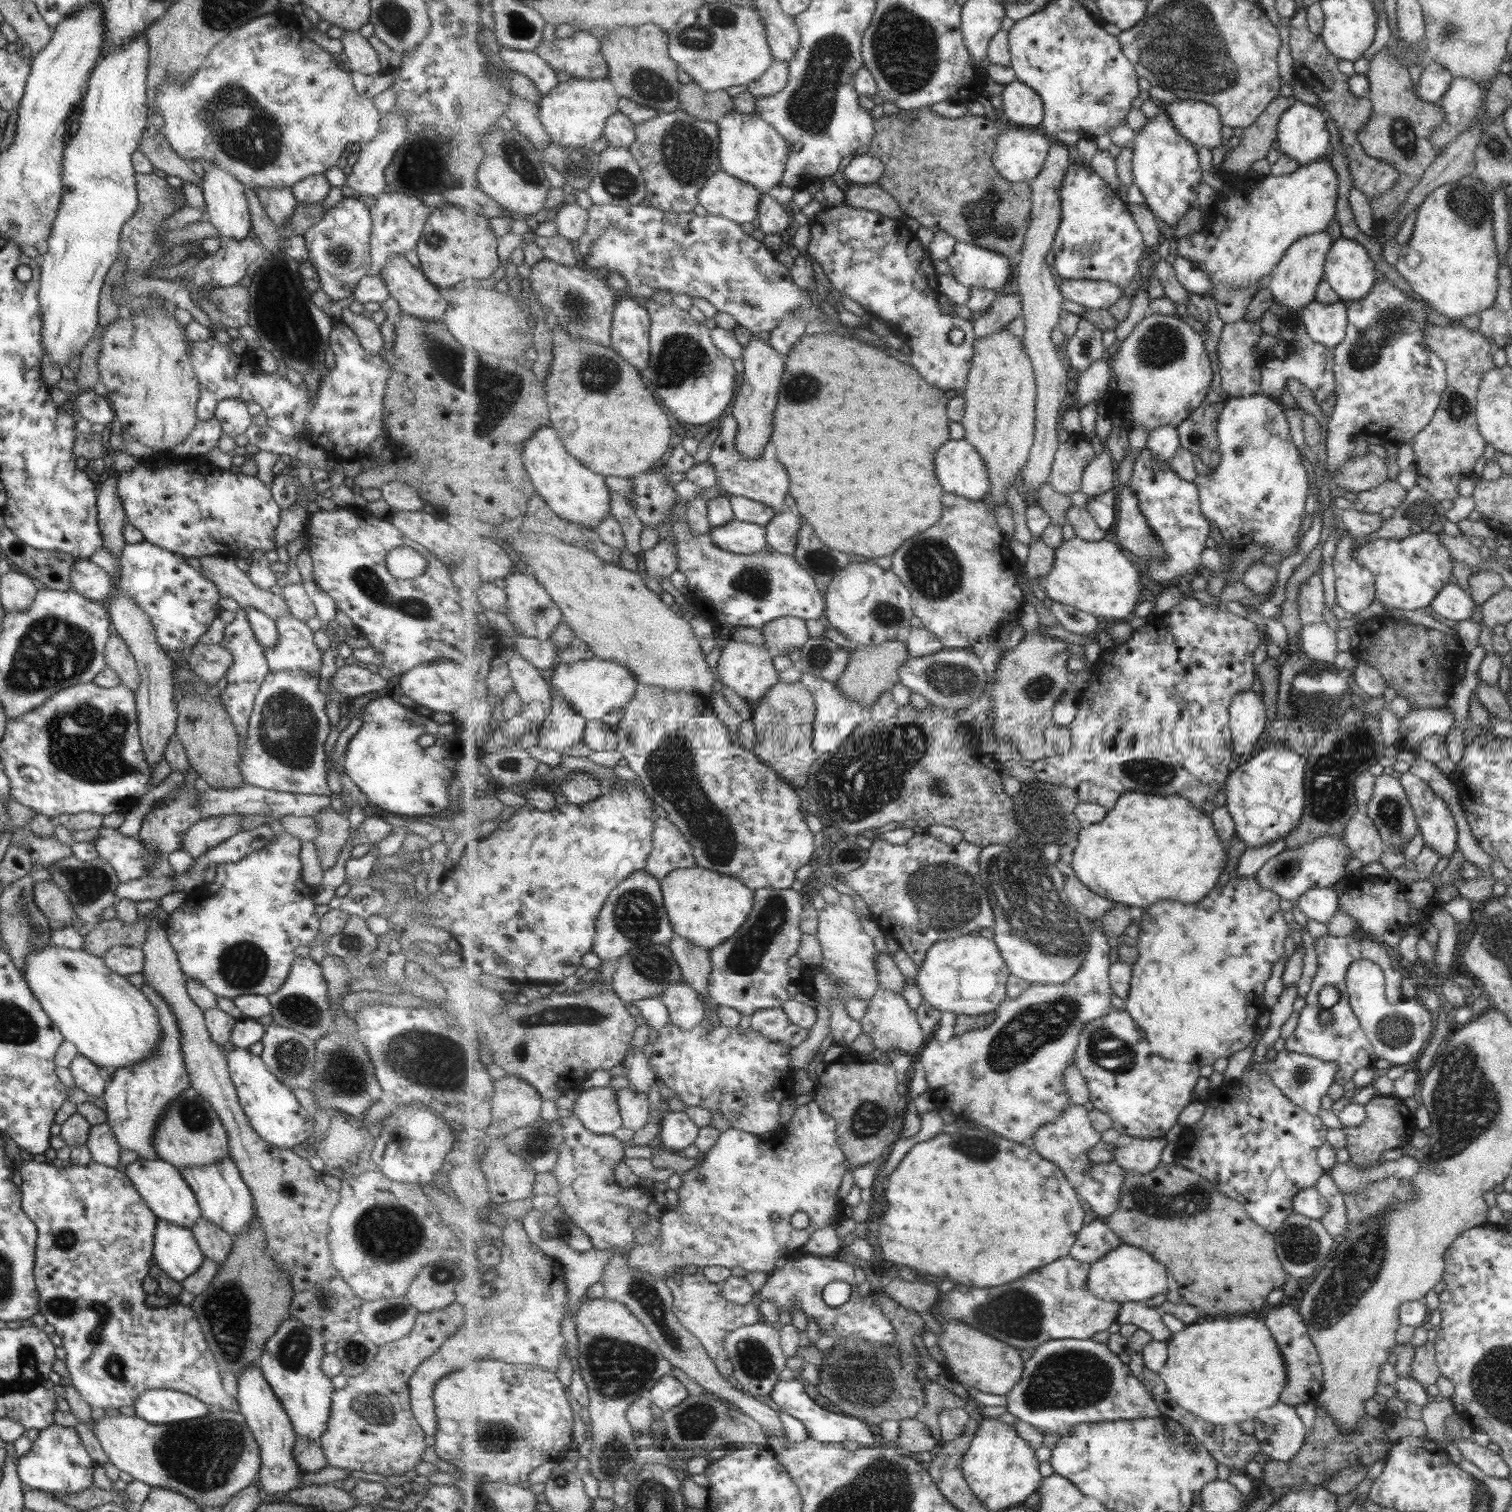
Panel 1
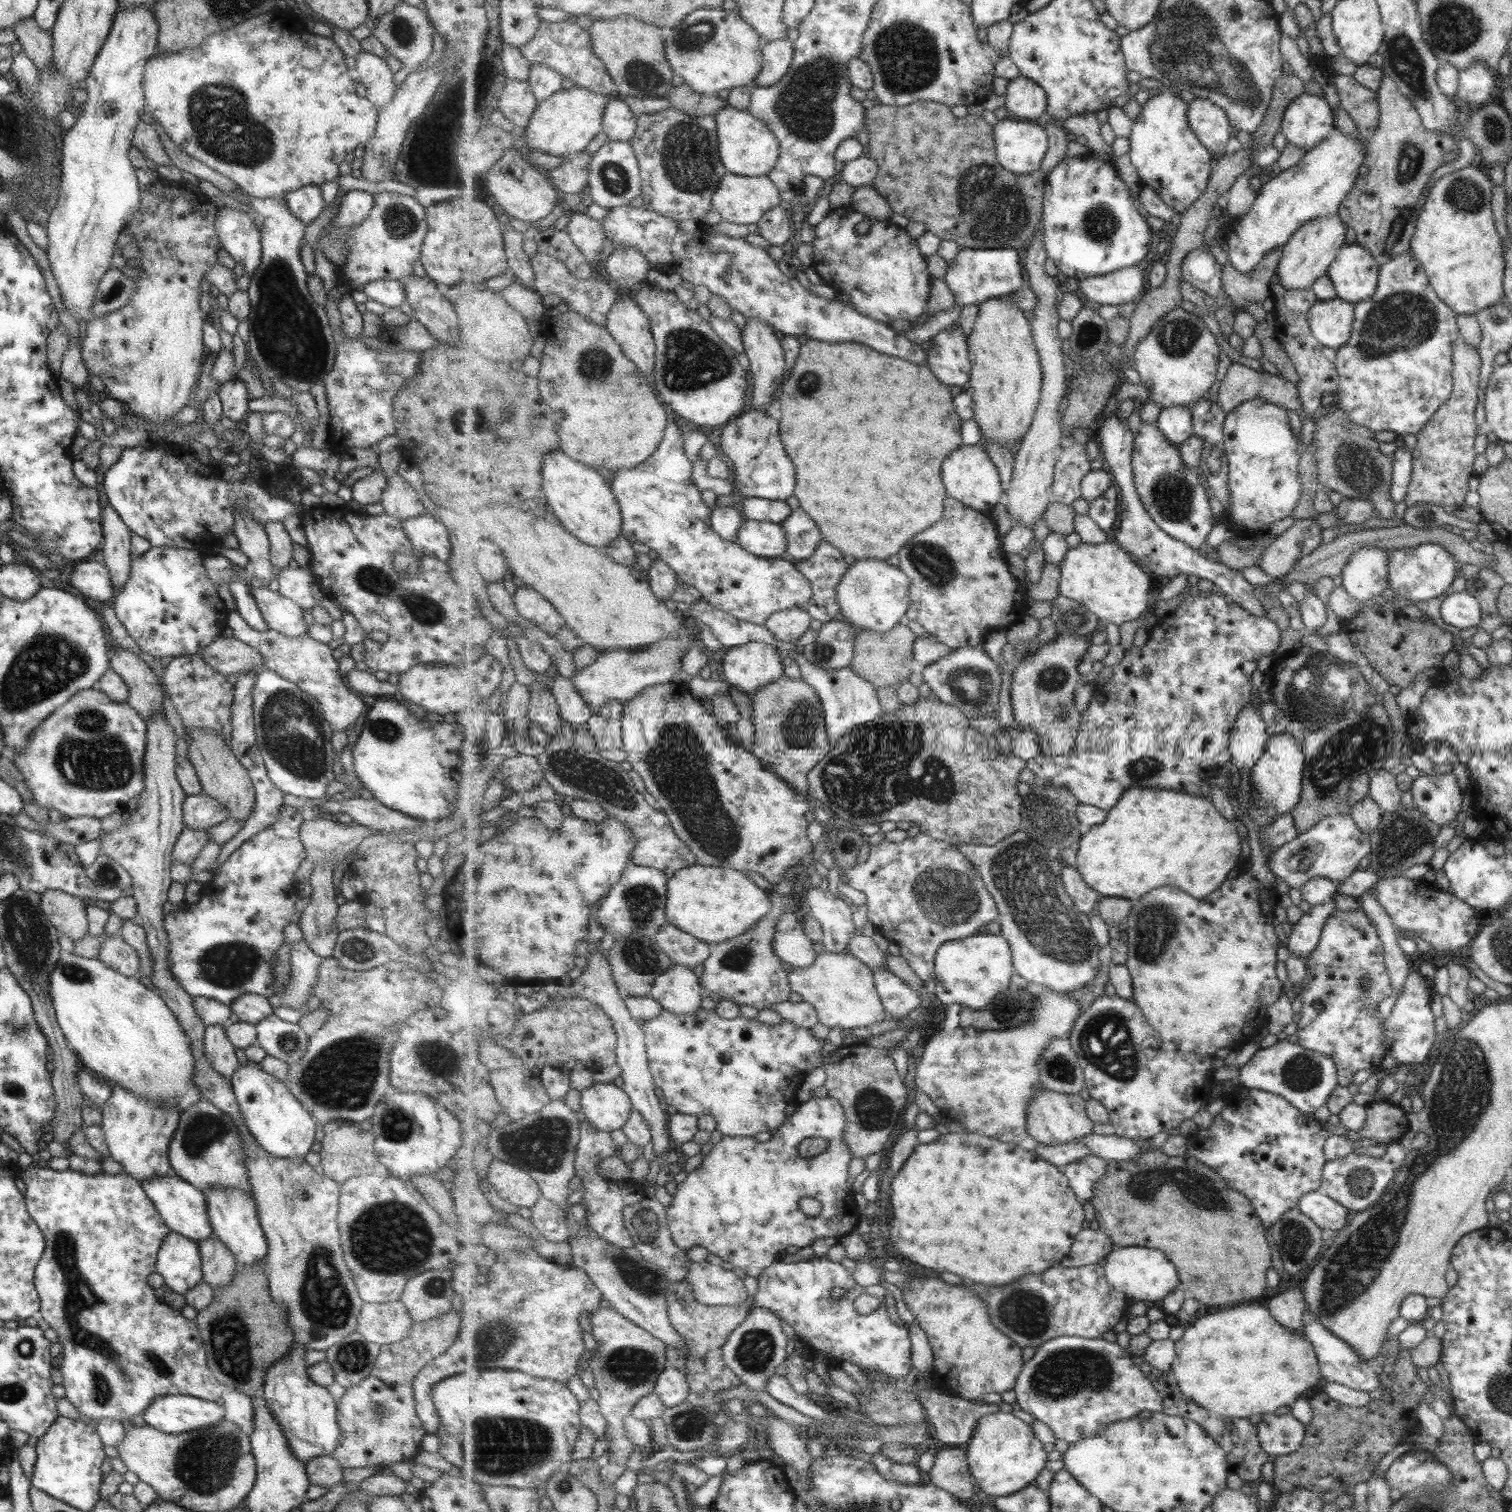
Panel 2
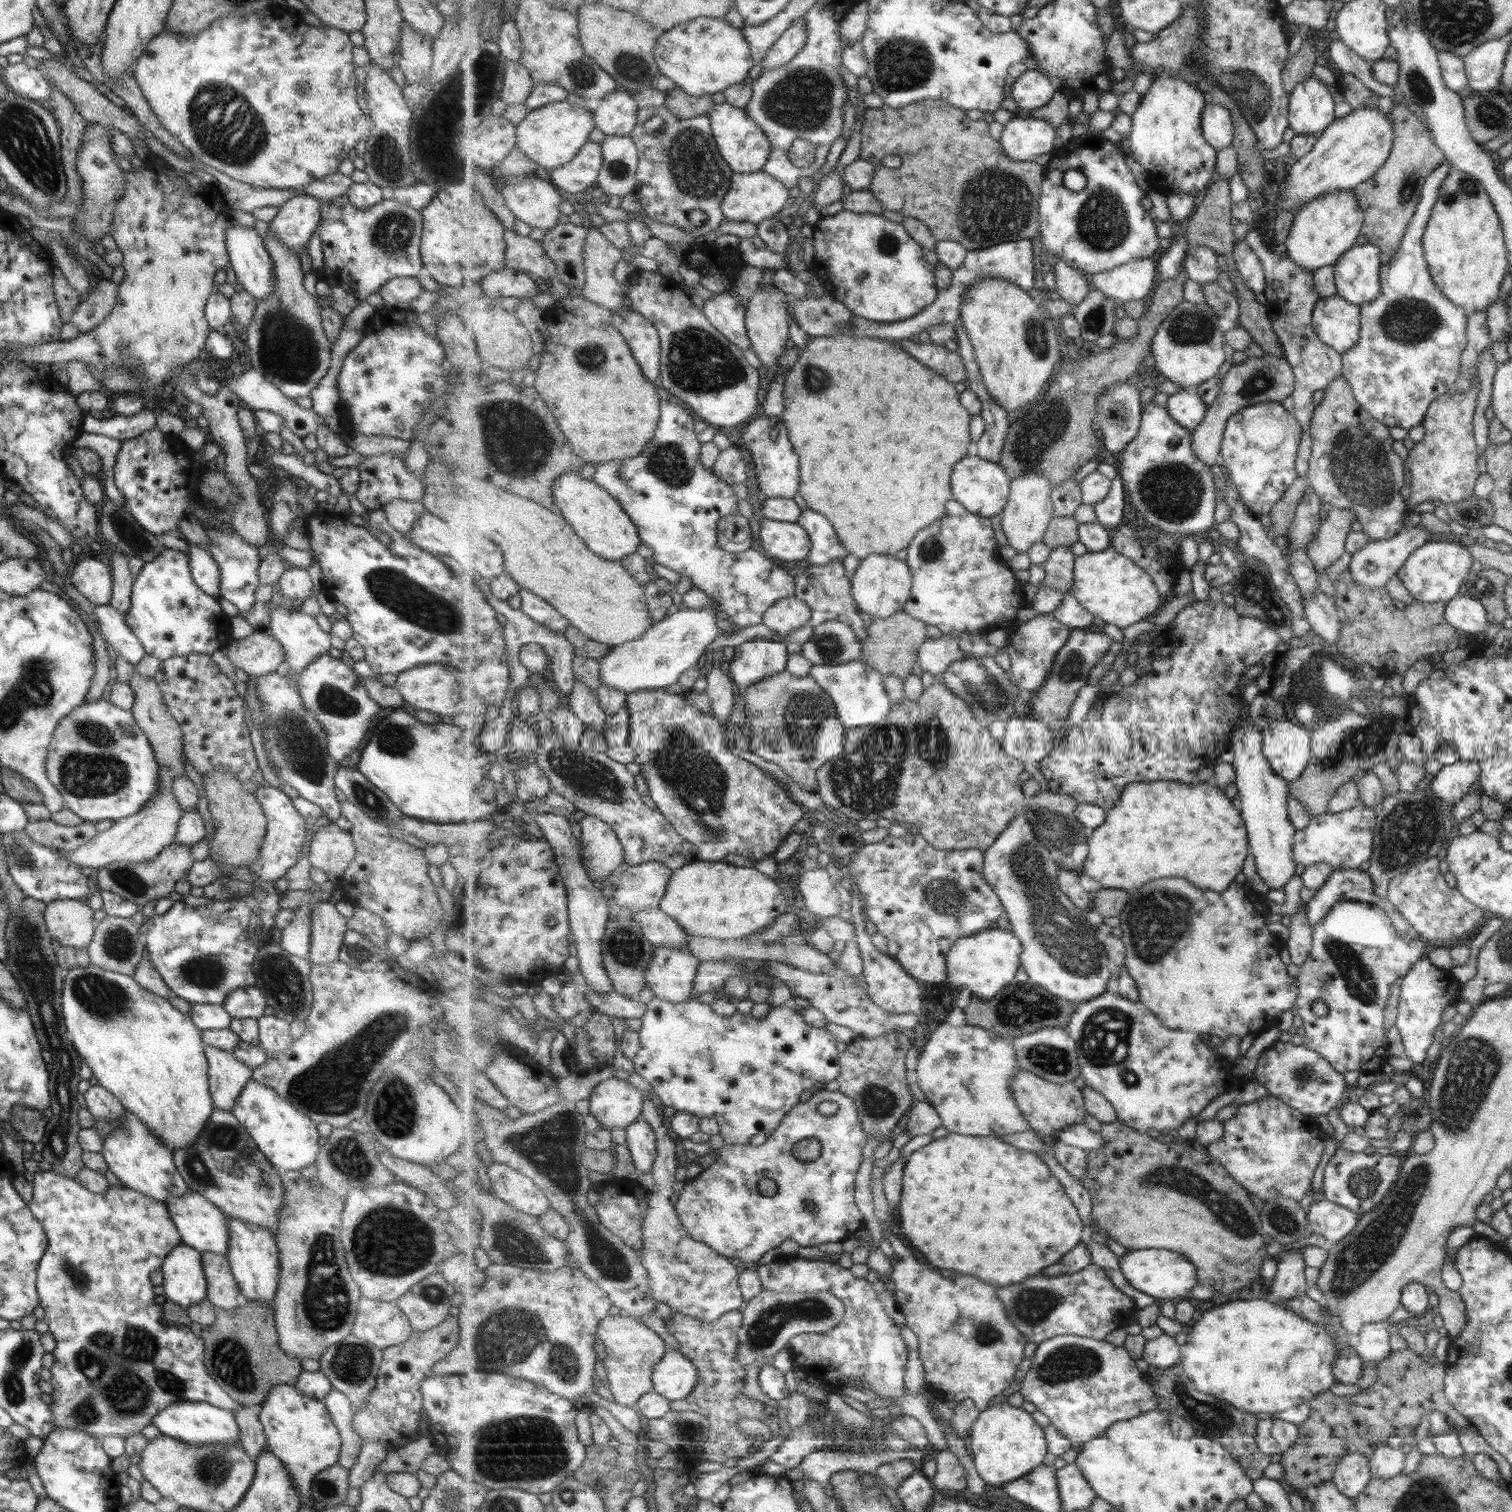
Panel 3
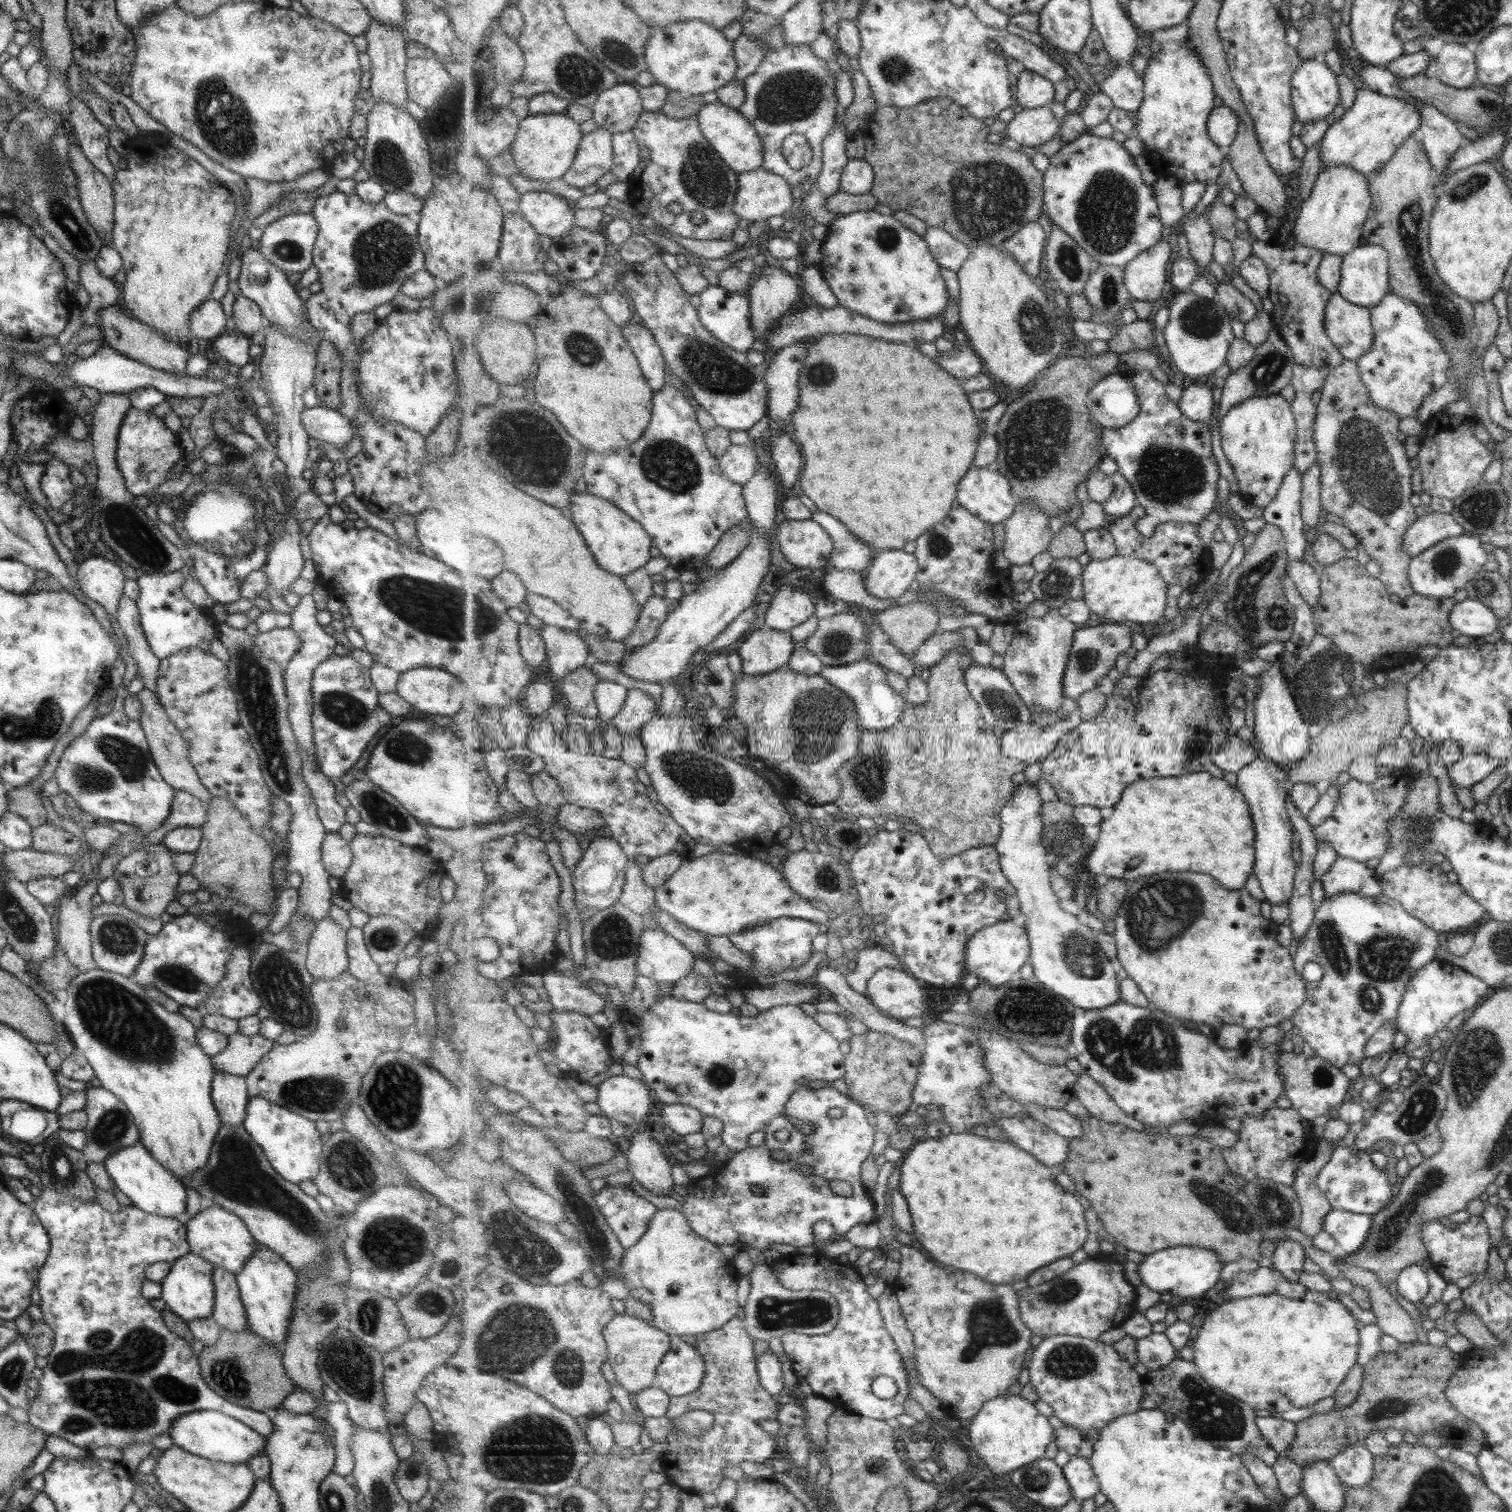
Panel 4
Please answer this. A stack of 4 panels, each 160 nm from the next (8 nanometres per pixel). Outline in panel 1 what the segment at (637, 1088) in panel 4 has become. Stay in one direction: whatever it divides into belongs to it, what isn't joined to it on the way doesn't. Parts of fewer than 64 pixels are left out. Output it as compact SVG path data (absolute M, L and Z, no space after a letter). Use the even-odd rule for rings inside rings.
M611 1087L583 1090L576 1099L573 1114L583 1121L587 1130L611 1135L623 1127L618 1098L619 1092Z

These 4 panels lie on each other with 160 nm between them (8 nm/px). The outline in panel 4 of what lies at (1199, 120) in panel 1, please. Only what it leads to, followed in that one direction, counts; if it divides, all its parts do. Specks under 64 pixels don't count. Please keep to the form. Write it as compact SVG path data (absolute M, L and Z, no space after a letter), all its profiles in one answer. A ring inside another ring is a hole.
M1216 106L1211 112L1208 122L1208 132L1215 144L1227 150L1236 139L1239 132L1239 116L1228 106Z

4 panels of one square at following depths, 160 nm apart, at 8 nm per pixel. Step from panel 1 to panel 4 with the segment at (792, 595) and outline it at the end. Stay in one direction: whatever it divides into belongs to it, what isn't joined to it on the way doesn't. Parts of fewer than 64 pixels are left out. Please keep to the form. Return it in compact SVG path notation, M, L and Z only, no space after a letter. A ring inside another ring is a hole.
M665 385L654 393L654 414L646 432L637 442L610 455L589 450L583 472L587 492L615 503L640 522L661 556L678 570L695 568L698 582L711 577L711 572L707 570L707 555L719 545L723 534L749 517L744 486L726 477L719 459L707 449L705 433L698 421L698 410L693 408L683 392L672 385ZM749 608L745 612L741 612L739 616L727 626L727 628L721 632L711 644L703 646L701 652L704 651L708 655L713 652L728 651L734 649L738 645L738 640L755 624L757 620L757 614L755 614L755 608Z

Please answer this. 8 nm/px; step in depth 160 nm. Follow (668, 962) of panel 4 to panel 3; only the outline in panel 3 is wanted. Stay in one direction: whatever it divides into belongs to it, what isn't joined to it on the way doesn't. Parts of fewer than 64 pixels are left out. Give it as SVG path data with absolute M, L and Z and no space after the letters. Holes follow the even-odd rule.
M657 946L646 972L647 986L656 997L675 1005L690 1000L700 963L700 958L692 952Z

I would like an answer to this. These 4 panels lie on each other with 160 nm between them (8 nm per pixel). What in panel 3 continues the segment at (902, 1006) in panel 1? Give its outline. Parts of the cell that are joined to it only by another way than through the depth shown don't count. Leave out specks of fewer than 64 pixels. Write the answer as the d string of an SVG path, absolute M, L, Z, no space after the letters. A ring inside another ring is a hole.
M857 910L849 919L856 928L856 943L860 951L860 958L863 962L863 976L867 981L869 996L877 1006L891 1014L909 1014L919 1015L925 1005L923 997L924 985L922 982L913 978L901 963L889 955L883 954L872 941L872 936L865 931L865 919L863 919Z

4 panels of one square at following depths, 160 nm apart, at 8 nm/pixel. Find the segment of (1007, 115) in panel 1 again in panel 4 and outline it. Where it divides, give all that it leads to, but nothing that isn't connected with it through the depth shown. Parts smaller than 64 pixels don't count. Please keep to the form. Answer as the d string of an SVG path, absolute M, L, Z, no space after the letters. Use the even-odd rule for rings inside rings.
M1025 70L1018 76L1015 99L1024 109L1048 107L1056 99L1056 87L1050 79L1033 70Z

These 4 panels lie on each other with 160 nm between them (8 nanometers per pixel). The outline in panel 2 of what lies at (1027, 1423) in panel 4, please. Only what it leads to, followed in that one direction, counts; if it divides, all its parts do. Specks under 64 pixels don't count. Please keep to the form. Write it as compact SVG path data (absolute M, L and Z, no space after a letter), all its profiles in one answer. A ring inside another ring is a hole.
M994 1412L986 1414L979 1419L973 1438L967 1445L969 1453L970 1471L978 1483L983 1497L997 1498L1007 1497L1015 1492L1027 1489L1035 1478L1041 1474L1041 1470L1047 1464L1047 1451L1041 1440L1035 1434L1034 1427L1023 1422L1010 1412Z

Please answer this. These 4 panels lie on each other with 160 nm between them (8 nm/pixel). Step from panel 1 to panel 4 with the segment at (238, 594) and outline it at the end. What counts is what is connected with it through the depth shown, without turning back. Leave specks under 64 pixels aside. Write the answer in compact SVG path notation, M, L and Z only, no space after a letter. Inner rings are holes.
M306 595L305 598L300 598L297 606L291 610L288 627L295 634L298 643L294 653L290 656L289 662L283 669L283 685L288 704L287 718L291 725L293 736L296 738L297 746L317 763L310 721L312 713L310 683L315 668L328 656L333 655L333 648L335 648L337 642L331 635L327 635L316 621L315 614L318 611L315 610L315 602L311 600L311 596Z

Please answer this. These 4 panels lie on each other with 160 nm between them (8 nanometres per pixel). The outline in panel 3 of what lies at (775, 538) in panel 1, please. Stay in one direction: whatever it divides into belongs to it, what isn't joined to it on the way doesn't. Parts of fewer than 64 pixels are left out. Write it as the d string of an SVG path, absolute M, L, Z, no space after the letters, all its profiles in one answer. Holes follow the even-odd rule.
M808 508L801 513L798 523L809 532L809 537L811 537L813 548L807 561L812 565L825 566L837 560L844 562L845 558L851 555L849 550L843 547L837 535L837 529L833 527L833 523L827 516Z

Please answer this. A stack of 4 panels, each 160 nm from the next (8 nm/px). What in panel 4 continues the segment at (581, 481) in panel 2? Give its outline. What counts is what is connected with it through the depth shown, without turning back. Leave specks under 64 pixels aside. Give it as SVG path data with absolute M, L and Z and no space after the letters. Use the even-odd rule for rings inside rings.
M575 492L568 506L568 513L578 530L582 532L599 566L607 570L610 575L625 579L625 576L629 576L631 572L645 568L647 562L651 560L651 547L654 547L654 543L650 534L645 531L640 522L615 506L615 503L589 492Z

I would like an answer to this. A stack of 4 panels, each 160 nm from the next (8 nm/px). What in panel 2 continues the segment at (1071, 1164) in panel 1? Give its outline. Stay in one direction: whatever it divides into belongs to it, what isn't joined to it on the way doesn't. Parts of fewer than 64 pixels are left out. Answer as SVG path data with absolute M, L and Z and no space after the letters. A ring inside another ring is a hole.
M1046 1088L1037 1093L1028 1108L1028 1133L1039 1145L1083 1143L1083 1139L1094 1132L1094 1122L1087 1112L1087 1101L1081 1096L1057 1093Z

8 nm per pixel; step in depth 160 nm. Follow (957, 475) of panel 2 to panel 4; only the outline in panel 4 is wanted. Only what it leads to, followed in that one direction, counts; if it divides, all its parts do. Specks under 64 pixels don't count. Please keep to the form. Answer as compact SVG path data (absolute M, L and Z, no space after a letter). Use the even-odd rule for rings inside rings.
M973 465L958 486L958 501L985 522L1005 522L1021 502L1011 481L995 466Z

